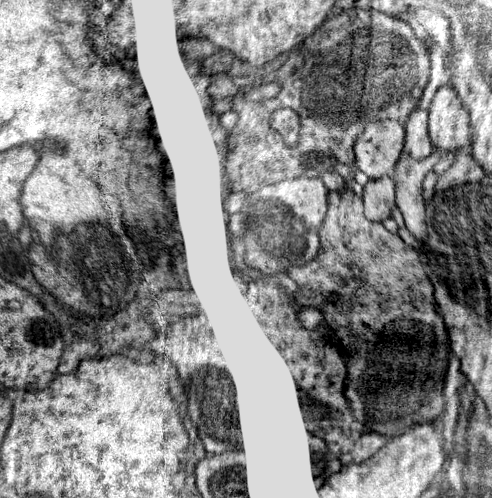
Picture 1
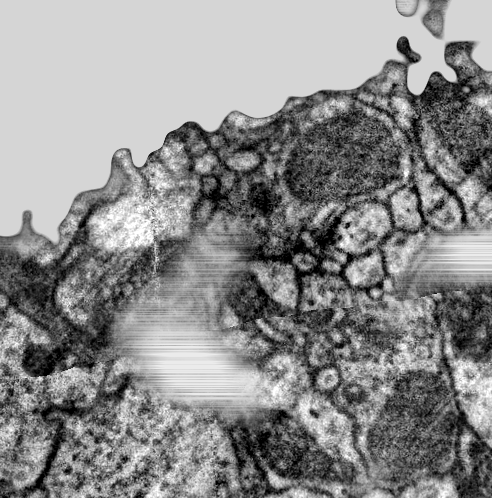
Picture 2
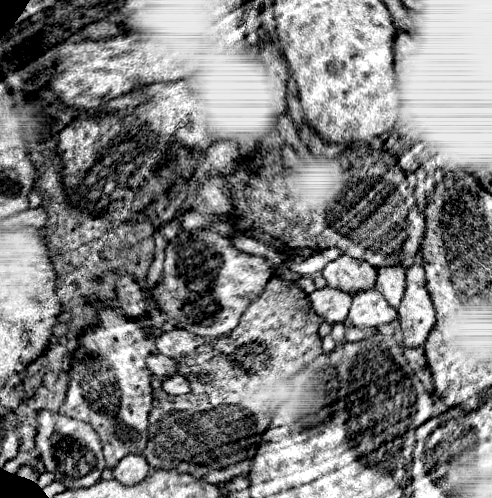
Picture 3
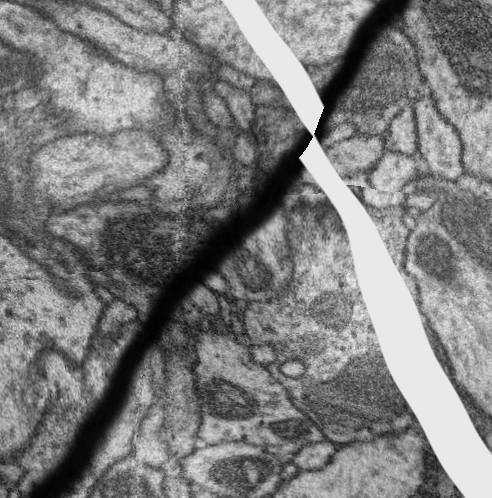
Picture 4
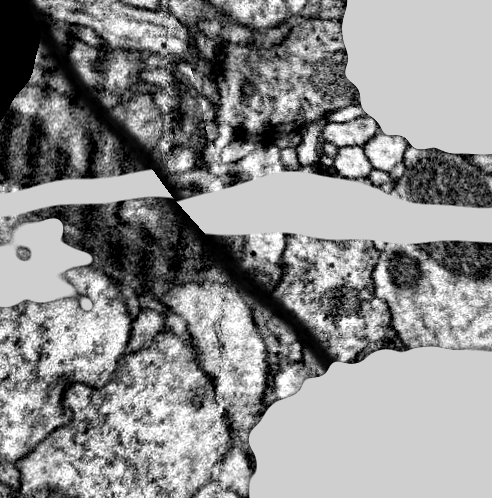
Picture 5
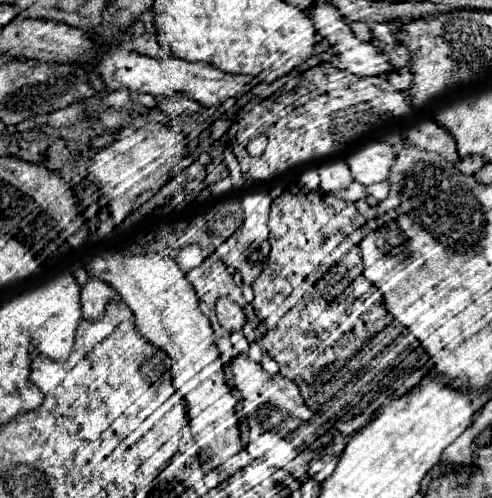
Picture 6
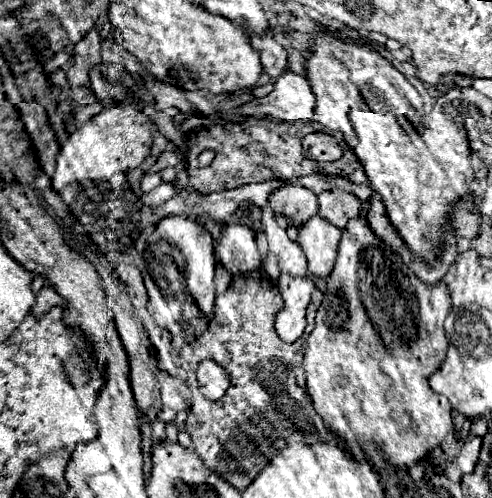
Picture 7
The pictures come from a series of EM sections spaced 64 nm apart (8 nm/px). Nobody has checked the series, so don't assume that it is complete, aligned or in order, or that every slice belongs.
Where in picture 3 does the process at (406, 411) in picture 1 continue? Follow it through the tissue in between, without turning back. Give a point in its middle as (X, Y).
(206, 431)

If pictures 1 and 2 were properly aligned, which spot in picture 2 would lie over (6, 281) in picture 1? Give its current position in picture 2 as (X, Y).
(18, 311)

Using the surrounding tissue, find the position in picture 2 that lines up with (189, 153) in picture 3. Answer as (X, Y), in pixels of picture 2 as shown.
(179, 230)

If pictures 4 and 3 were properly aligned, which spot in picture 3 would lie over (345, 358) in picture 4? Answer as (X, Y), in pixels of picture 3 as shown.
(221, 402)

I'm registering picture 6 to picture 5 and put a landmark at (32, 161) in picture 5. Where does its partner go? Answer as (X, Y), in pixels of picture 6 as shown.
(7, 210)

